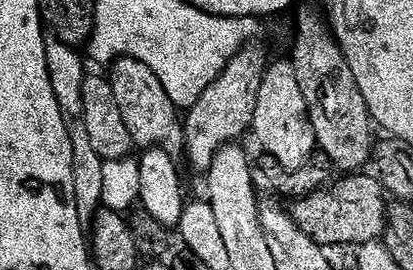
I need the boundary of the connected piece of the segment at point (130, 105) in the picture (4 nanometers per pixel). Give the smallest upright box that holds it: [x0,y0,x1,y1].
[110,56,184,156]

